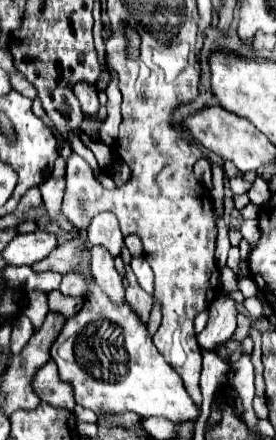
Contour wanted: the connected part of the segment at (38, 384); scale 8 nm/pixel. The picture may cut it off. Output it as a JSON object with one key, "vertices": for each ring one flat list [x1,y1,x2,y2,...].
{"vertices":[[48,360,42,368,38,368,38,372,34,374,30,384,32,384,34,392,38,392,42,402,58,406,58,408,74,410,76,402,74,402,72,390,70,390,70,386,66,386,66,382,62,382,58,378,54,360]]}

